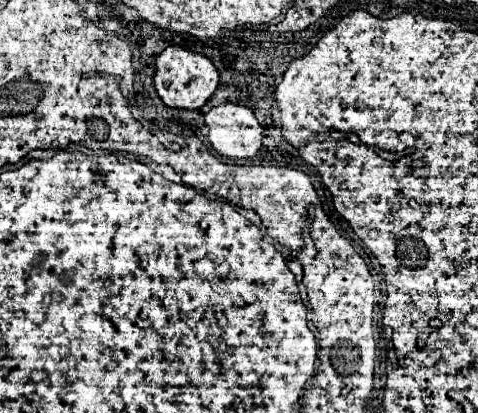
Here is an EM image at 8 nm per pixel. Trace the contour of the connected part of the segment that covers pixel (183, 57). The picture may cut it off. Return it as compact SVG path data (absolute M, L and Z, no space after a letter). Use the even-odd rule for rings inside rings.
M167 46L157 58L157 74L155 74L155 90L165 106L197 110L201 108L217 90L219 72L213 62L201 54L195 54L181 46Z

